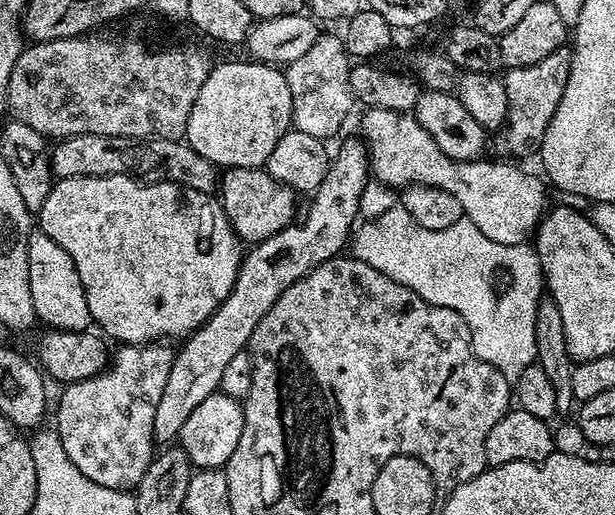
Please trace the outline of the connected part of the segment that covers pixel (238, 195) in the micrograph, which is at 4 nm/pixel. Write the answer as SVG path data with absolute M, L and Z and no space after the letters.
M265 167L261 168L228 168L220 176L220 203L230 219L234 233L239 241L253 246L267 240L281 228L286 228L295 219L294 199L296 193L287 184L273 180Z

